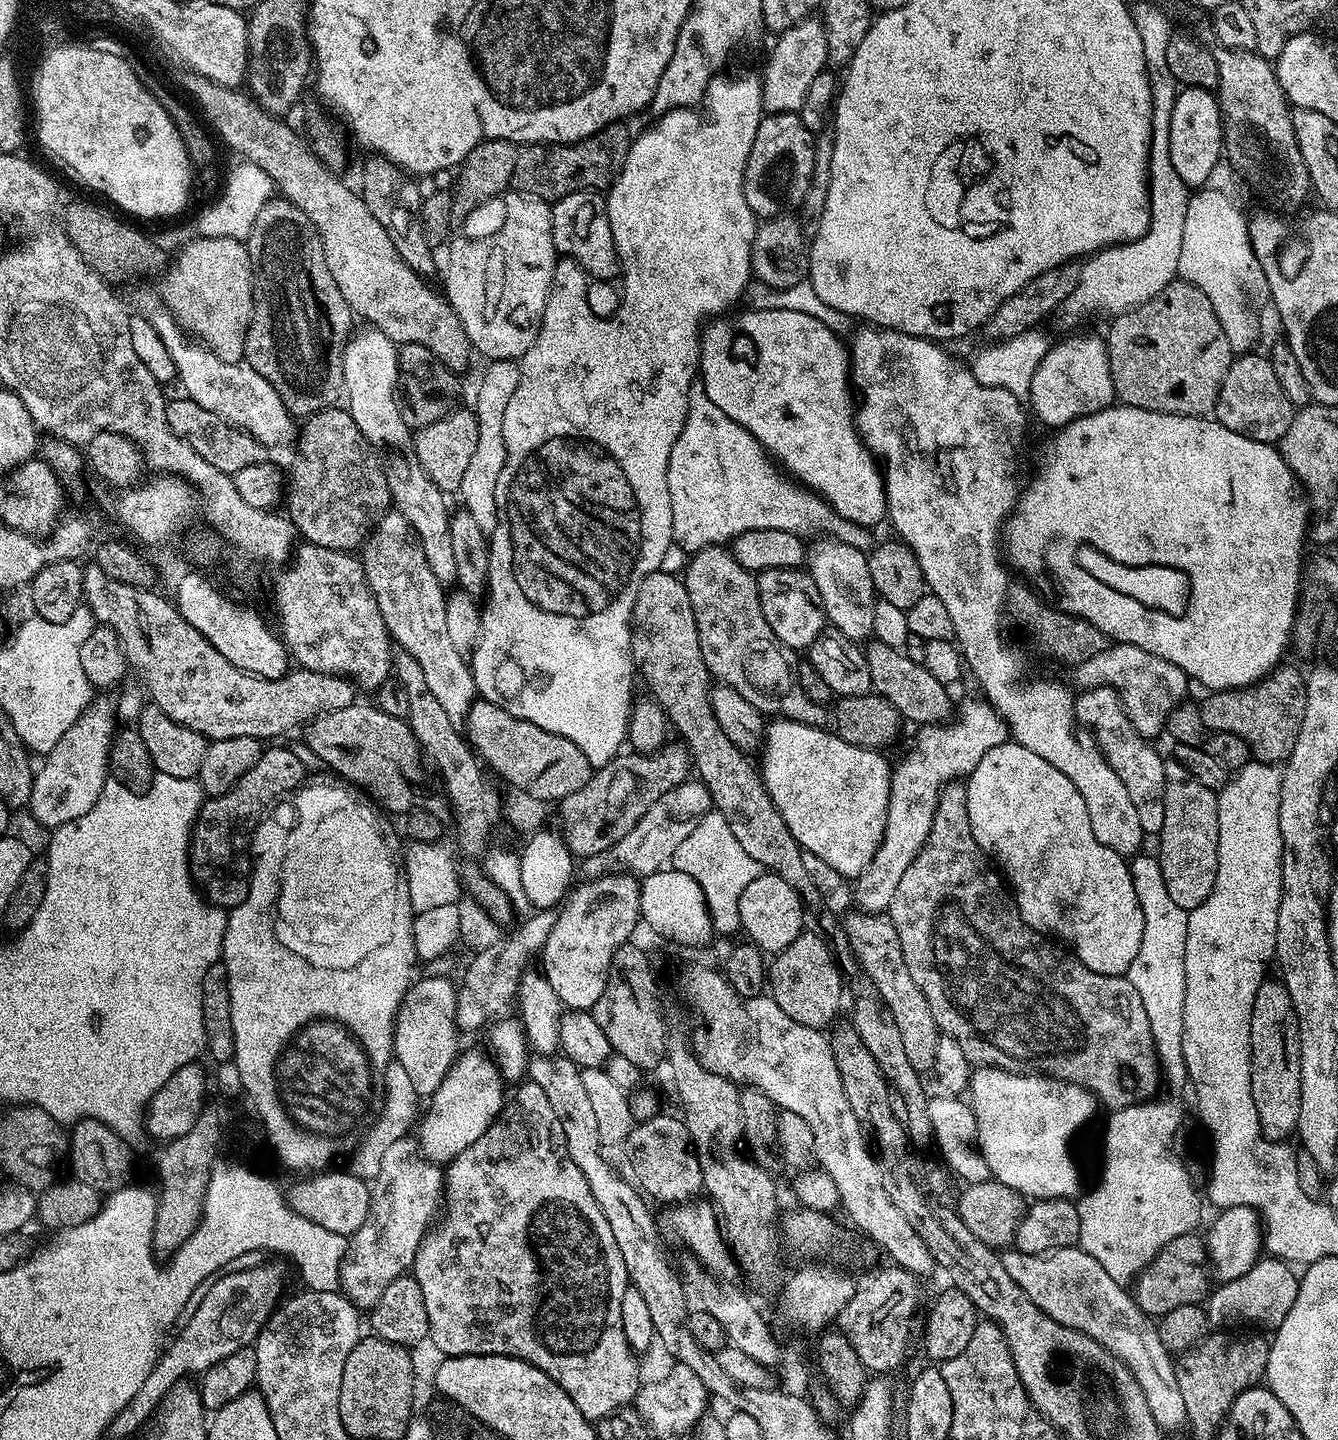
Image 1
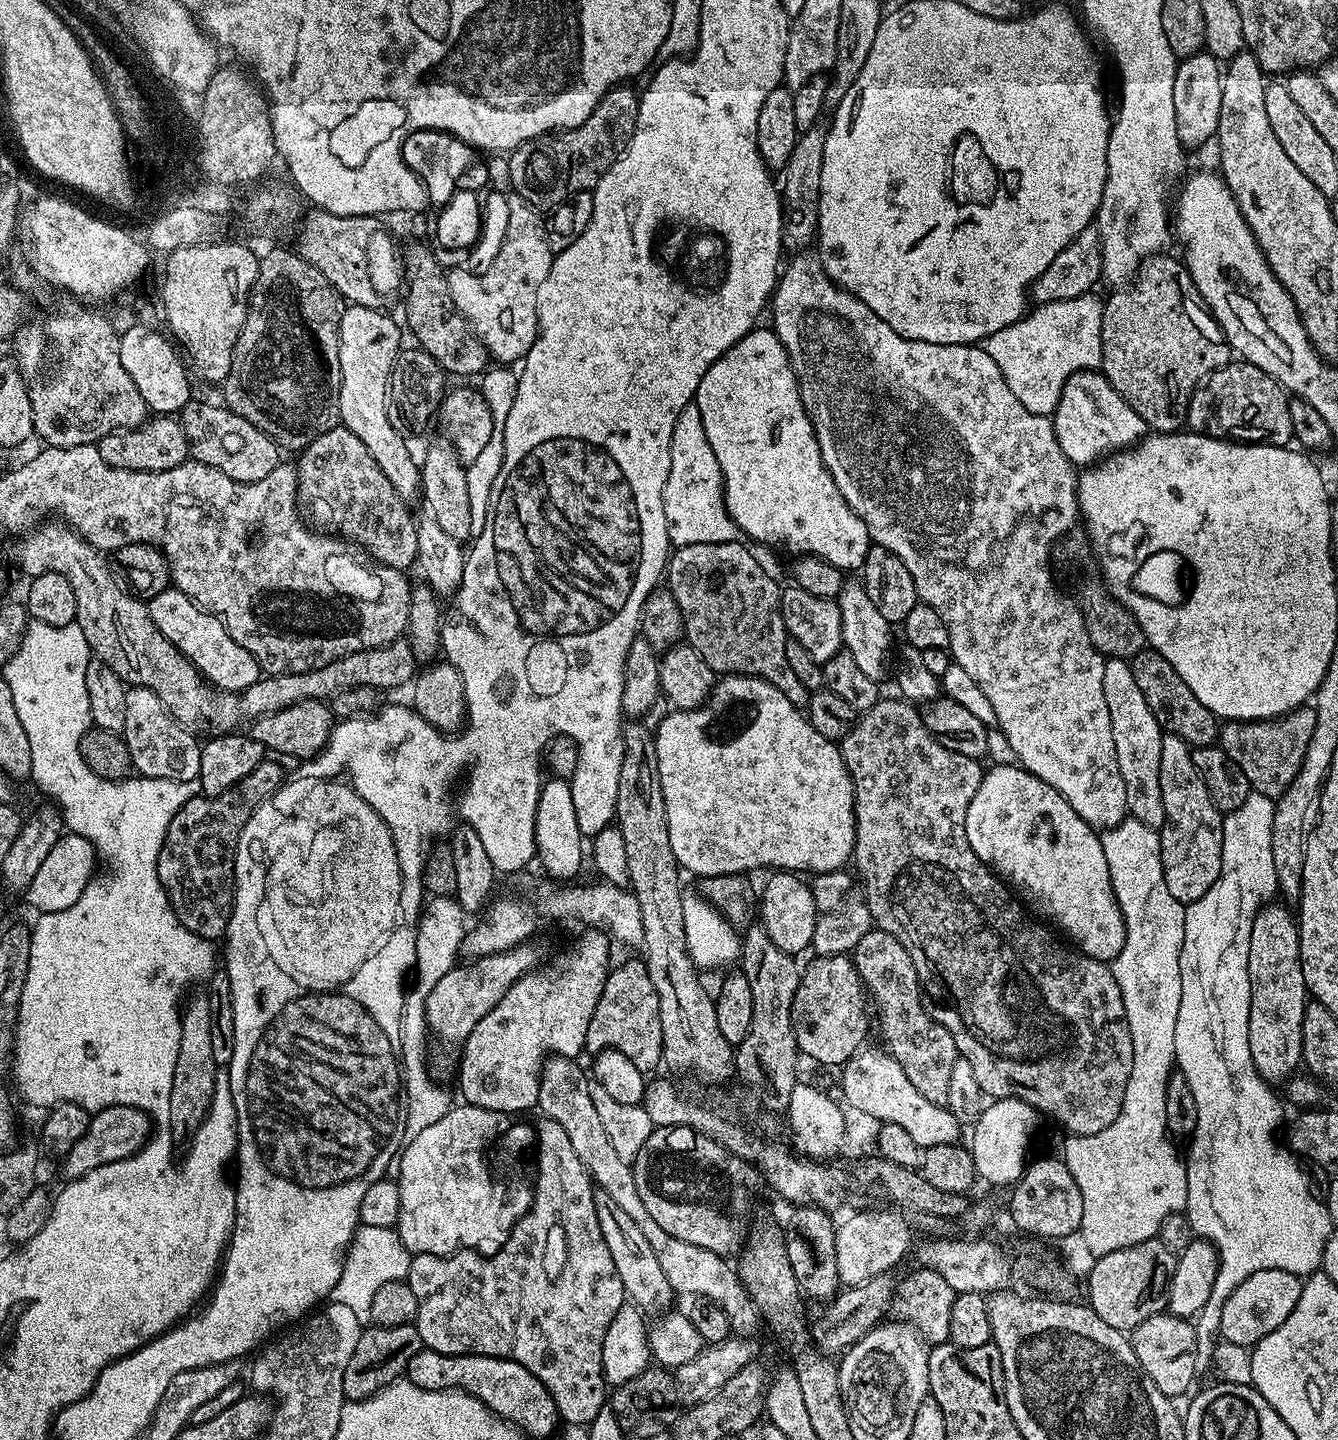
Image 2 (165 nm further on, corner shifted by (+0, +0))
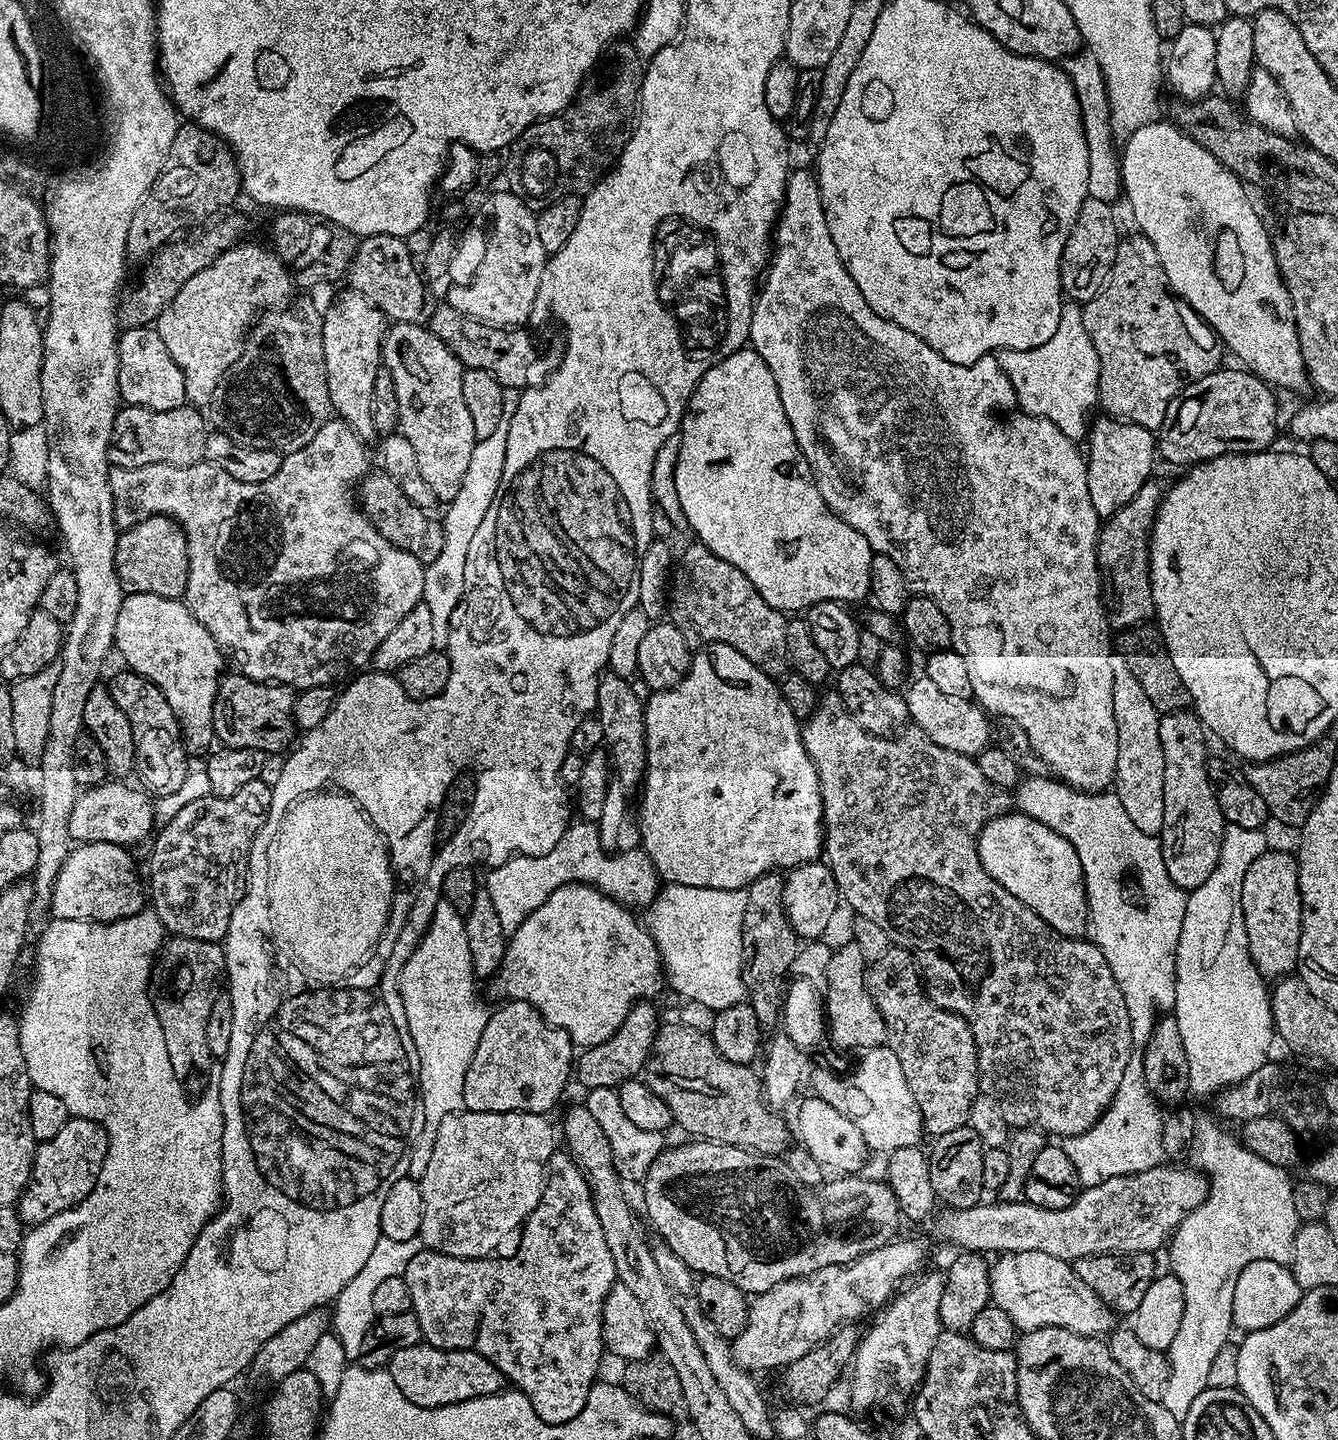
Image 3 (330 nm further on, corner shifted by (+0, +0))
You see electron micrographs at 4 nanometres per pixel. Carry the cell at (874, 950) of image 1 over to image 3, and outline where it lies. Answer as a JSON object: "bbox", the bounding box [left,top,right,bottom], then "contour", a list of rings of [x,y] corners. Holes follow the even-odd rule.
{"bbox":[868,946,980,1138],"contour":[[[895,946],[868,965],[868,989],[882,1014],[886,1047],[898,1054],[906,1086],[918,1102],[924,1131],[935,1138],[968,1123],[970,1106],[980,1092],[978,1054],[970,1026],[957,1012],[938,1007],[924,991],[924,981],[912,953]]]}

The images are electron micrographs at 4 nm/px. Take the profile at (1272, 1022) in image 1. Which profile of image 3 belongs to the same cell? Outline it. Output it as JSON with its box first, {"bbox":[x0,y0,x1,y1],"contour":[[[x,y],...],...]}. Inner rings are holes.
{"bbox":[1242,850,1302,982],"contour":[[[1269,850],[1250,865],[1242,878],[1242,918],[1246,922],[1246,938],[1250,958],[1265,981],[1275,982],[1297,971],[1298,946],[1302,934],[1302,898],[1300,897],[1300,865],[1288,852]]]}

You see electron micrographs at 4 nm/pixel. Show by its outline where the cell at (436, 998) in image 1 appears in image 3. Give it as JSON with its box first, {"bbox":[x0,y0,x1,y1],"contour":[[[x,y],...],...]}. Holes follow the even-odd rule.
{"bbox":[494,884,662,1049],"contour":[[[568,884],[560,886],[542,906],[538,906],[529,917],[526,918],[516,932],[511,933],[508,949],[502,958],[502,966],[500,971],[494,977],[494,983],[500,987],[500,992],[504,998],[508,1000],[521,1000],[530,1006],[534,1006],[542,1014],[545,1025],[561,1028],[566,1030],[566,1034],[571,1038],[573,1045],[577,1049],[593,1048],[602,1042],[606,1042],[618,1030],[618,1026],[622,1026],[622,1022],[626,1018],[626,1014],[630,1014],[630,1010],[641,1003],[645,998],[652,998],[652,995],[660,988],[660,980],[662,984],[662,965],[660,962],[660,951],[656,948],[656,943],[652,935],[648,933],[647,927],[639,919],[636,920],[632,916],[625,905],[619,904],[617,900],[611,900],[609,896],[604,896],[596,888],[591,888],[588,884]]]}

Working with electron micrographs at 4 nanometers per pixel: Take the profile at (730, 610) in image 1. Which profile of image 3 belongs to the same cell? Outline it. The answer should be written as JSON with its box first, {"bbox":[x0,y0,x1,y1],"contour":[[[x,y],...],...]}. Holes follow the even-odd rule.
{"bbox":[667,542,790,678],"contour":[[[692,542],[678,556],[678,563],[671,573],[667,615],[670,623],[682,630],[682,638],[686,638],[690,646],[734,646],[742,658],[750,658],[758,670],[773,678],[783,678],[790,671],[786,654],[786,626],[789,617],[770,606],[766,598],[754,590],[754,582],[750,582],[750,578],[746,578],[738,566],[722,562],[718,554],[714,554],[702,543]]]}

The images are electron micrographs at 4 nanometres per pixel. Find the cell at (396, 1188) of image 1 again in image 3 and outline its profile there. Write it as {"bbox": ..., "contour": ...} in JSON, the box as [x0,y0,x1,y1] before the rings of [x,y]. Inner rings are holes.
{"bbox":[419,1110,558,1260],"contour":[[[461,1110],[446,1114],[438,1126],[436,1141],[430,1154],[430,1162],[426,1162],[426,1174],[419,1180],[420,1189],[422,1190],[422,1226],[420,1227],[420,1243],[429,1252],[441,1252],[454,1258],[463,1260],[483,1260],[491,1257],[493,1254],[501,1251],[500,1243],[507,1236],[515,1237],[518,1229],[524,1221],[538,1206],[538,1202],[544,1193],[544,1172],[548,1168],[548,1163],[552,1153],[557,1151],[558,1136],[552,1133],[552,1124],[548,1121],[547,1115],[539,1116],[529,1112],[470,1112]]]}

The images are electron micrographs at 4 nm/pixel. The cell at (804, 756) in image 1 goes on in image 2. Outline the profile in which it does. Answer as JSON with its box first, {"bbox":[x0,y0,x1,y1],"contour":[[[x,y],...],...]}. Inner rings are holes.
{"bbox":[654,674,856,878],"contour":[[[724,674],[724,675],[721,675],[721,676],[720,676],[720,677],[719,677],[719,679],[717,679],[717,681],[716,681],[716,685],[714,685],[714,687],[713,687],[713,688],[712,688],[712,693],[711,693],[711,694],[710,694],[710,695],[708,695],[708,699],[707,699],[707,700],[705,700],[705,701],[704,701],[704,703],[703,703],[703,704],[701,704],[701,705],[700,705],[700,707],[698,707],[698,708],[685,708],[685,709],[683,709],[683,710],[672,710],[672,711],[669,711],[669,713],[670,713],[670,714],[669,714],[669,716],[668,716],[668,717],[666,717],[666,718],[665,718],[665,720],[664,720],[664,721],[662,721],[662,722],[661,722],[661,724],[660,724],[660,725],[658,725],[658,726],[657,726],[657,725],[655,725],[655,728],[654,728],[654,731],[655,731],[655,734],[656,734],[656,749],[657,749],[657,750],[658,750],[658,778],[659,778],[659,779],[660,779],[660,781],[661,781],[661,782],[662,782],[662,798],[663,798],[663,799],[664,799],[664,801],[665,801],[665,802],[666,802],[666,826],[667,826],[667,827],[668,827],[668,833],[669,833],[669,834],[670,834],[670,850],[674,850],[674,858],[675,858],[675,859],[676,859],[676,861],[678,861],[678,863],[679,863],[679,864],[680,864],[680,866],[681,866],[681,869],[683,869],[683,871],[684,871],[684,872],[685,872],[685,873],[688,873],[688,872],[693,872],[693,874],[694,874],[694,875],[696,875],[696,876],[700,876],[700,877],[699,877],[699,878],[707,878],[707,877],[713,877],[713,876],[739,876],[739,875],[741,875],[741,874],[747,874],[747,873],[746,873],[746,872],[748,872],[748,871],[750,871],[750,870],[751,870],[751,868],[768,868],[768,869],[767,869],[767,870],[783,870],[783,871],[785,871],[785,872],[795,872],[795,873],[797,873],[797,874],[805,874],[805,873],[804,873],[804,872],[812,872],[812,873],[811,873],[811,874],[823,874],[823,873],[825,873],[825,872],[835,872],[835,871],[837,871],[837,870],[840,870],[840,869],[843,869],[843,868],[844,868],[844,867],[845,867],[845,866],[844,866],[844,865],[843,865],[843,864],[844,864],[844,863],[846,863],[846,862],[847,862],[847,860],[848,860],[848,863],[849,863],[849,861],[851,861],[851,860],[852,860],[852,859],[853,859],[853,856],[854,856],[854,853],[855,853],[855,851],[856,851],[856,815],[855,815],[855,814],[854,814],[854,786],[853,786],[853,785],[852,785],[852,779],[851,779],[851,778],[850,778],[850,774],[849,774],[849,773],[848,773],[848,771],[847,771],[847,770],[846,770],[846,762],[845,762],[845,761],[844,761],[844,759],[843,759],[843,758],[842,758],[842,754],[841,754],[841,753],[840,753],[840,749],[839,749],[839,747],[838,747],[838,744],[837,744],[837,741],[835,741],[835,740],[827,740],[827,738],[825,738],[825,736],[823,736],[823,735],[822,735],[822,734],[818,734],[818,730],[814,730],[814,726],[813,726],[813,725],[812,725],[812,724],[811,724],[811,722],[809,722],[809,721],[808,721],[808,718],[807,718],[807,715],[805,715],[805,713],[804,713],[804,712],[803,712],[803,711],[801,711],[801,709],[798,709],[798,708],[795,708],[795,707],[794,707],[794,706],[793,706],[793,704],[792,704],[792,703],[791,703],[791,702],[790,702],[790,698],[786,698],[786,694],[782,694],[782,690],[778,690],[778,689],[777,689],[777,688],[775,688],[775,687],[774,687],[774,686],[770,686],[770,682],[766,682],[766,681],[765,681],[765,680],[763,680],[763,679],[762,679],[762,678],[758,678],[758,677],[757,677],[757,676],[734,676],[734,675],[731,675],[731,674]]]}

